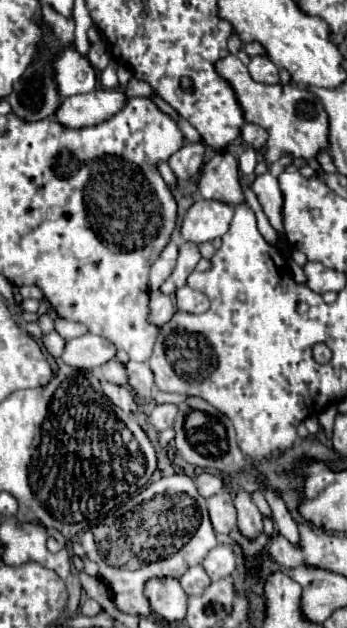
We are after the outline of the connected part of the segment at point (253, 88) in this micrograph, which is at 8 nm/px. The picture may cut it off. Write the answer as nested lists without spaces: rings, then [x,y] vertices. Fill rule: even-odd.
[[[226,55],[224,59],[216,61],[216,71],[234,89],[238,105],[244,113],[244,121],[256,123],[268,131],[266,155],[264,155],[264,161],[260,161],[256,165],[256,171],[254,171],[256,175],[266,173],[268,165],[286,153],[290,153],[294,157],[302,157],[302,159],[312,159],[312,157],[316,157],[316,153],[320,149],[328,149],[326,111],[324,111],[320,99],[312,91],[292,85],[292,83],[288,83],[288,85],[256,83],[256,81],[252,81],[246,65],[236,55]]]

